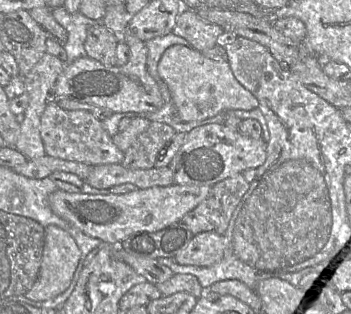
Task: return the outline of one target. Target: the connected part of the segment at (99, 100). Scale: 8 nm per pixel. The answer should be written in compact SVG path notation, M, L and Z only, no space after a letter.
M129 26L125 42L130 49L130 58L123 66L106 66L89 56L65 64L53 87L52 99L73 98L109 109L113 113L147 114L160 109L163 98L156 81L147 71L148 49L145 42L131 33Z

